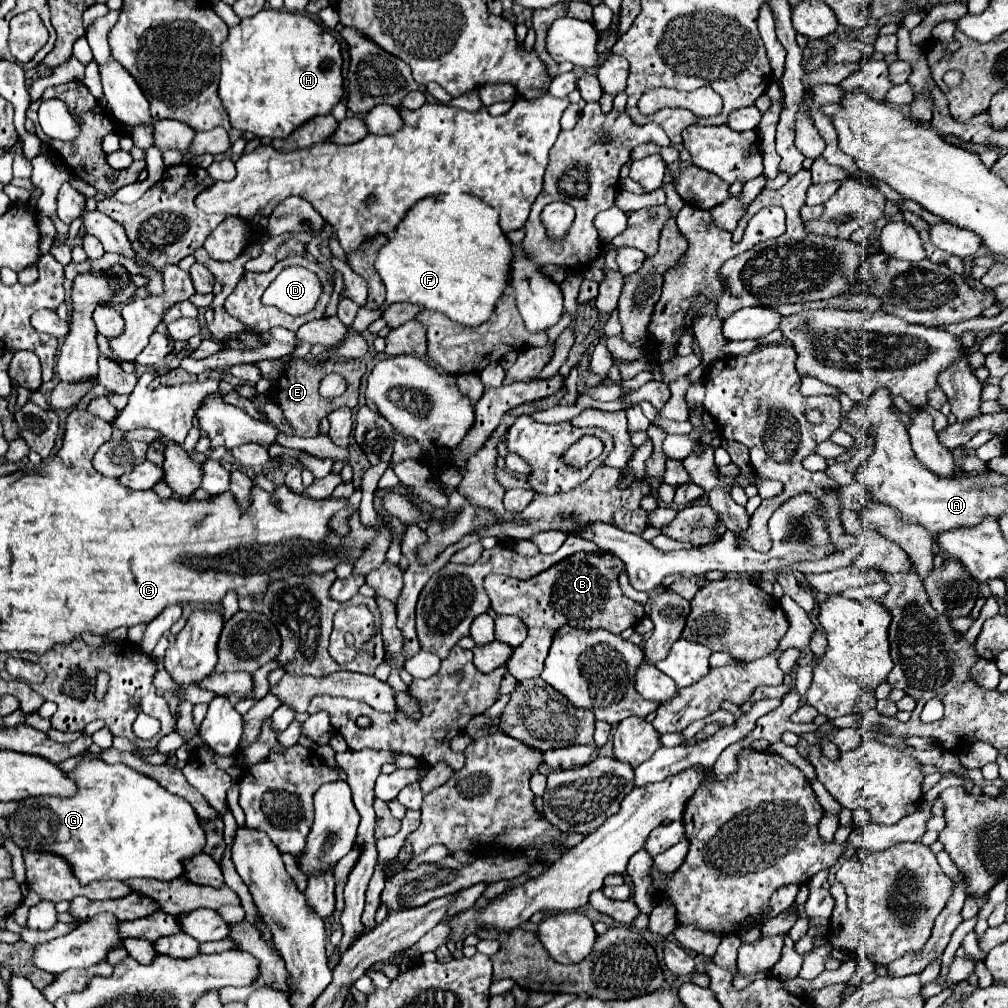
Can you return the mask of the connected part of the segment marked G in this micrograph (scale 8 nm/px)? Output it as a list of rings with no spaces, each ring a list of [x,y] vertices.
[[[102,760],[82,762],[76,770],[70,772],[70,778],[78,784],[78,794],[72,798],[30,798],[22,800],[18,812],[8,816],[8,830],[12,842],[20,848],[30,850],[48,850],[66,856],[74,868],[74,876],[82,884],[94,880],[130,880],[130,878],[156,878],[156,880],[174,880],[184,876],[184,862],[192,856],[204,852],[206,830],[202,828],[198,814],[182,796],[170,794],[150,776],[144,776],[138,770],[128,768],[126,764],[106,764]]]

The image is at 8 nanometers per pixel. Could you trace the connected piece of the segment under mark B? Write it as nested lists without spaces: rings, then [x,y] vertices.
[[[576,552],[530,580],[516,580],[496,574],[486,576],[484,588],[492,600],[492,608],[496,610],[496,614],[514,614],[528,626],[528,638],[518,648],[514,648],[514,654],[506,664],[510,668],[510,674],[518,682],[538,678],[554,640],[554,632],[560,626],[568,624],[586,630],[602,628],[612,634],[620,634],[622,630],[634,628],[638,622],[642,622],[642,604],[626,598],[620,590],[618,576],[622,570],[622,560],[610,552]]]

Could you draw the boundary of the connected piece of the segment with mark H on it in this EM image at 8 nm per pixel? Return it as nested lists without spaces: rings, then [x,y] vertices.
[[[262,10],[258,12],[256,16],[252,18],[246,18],[242,20],[238,26],[230,28],[228,32],[228,40],[226,44],[222,46],[222,76],[220,76],[220,84],[218,84],[218,94],[224,102],[224,108],[230,116],[230,124],[232,128],[238,128],[242,132],[252,132],[256,134],[258,138],[288,138],[296,128],[300,128],[302,124],[306,124],[308,120],[316,118],[316,116],[326,116],[332,112],[332,108],[342,102],[344,98],[344,78],[342,78],[342,48],[340,48],[340,42],[326,30],[322,28],[318,22],[314,22],[310,16],[306,16],[305,13],[300,12],[287,12],[284,10]]]

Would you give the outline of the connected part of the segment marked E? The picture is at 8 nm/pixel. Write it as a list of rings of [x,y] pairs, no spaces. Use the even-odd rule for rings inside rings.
[[[292,360],[290,366],[282,372],[280,380],[270,388],[268,392],[268,398],[282,410],[286,422],[292,426],[292,432],[294,436],[316,436],[320,432],[320,420],[326,418],[332,410],[336,408],[342,408],[342,406],[348,406],[348,408],[354,408],[358,404],[358,386],[360,386],[360,380],[366,372],[366,364],[362,360],[326,360],[326,362],[318,362],[318,364],[310,364],[308,360]],[[330,372],[336,372],[340,374],[348,388],[346,392],[340,396],[340,398],[324,398],[320,396],[318,388],[320,388],[320,382],[326,374]]]

